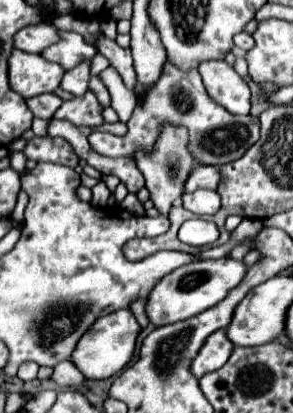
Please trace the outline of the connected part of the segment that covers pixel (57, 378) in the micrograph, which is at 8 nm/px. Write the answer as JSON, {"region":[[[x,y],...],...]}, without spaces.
{"region":[[[64,360],[64,362],[60,362],[60,364],[54,368],[52,380],[54,380],[58,386],[72,388],[72,386],[80,386],[80,384],[84,382],[84,376],[82,376],[82,372],[76,368],[76,364],[74,364],[72,360]]]}

